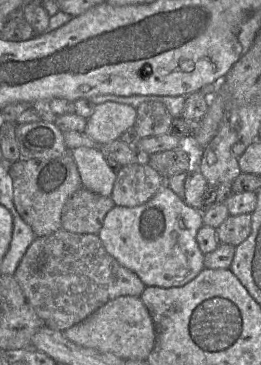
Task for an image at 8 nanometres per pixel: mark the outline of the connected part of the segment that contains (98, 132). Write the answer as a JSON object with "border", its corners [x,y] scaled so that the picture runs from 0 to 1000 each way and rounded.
{"border":[[[444,279],[383,282],[330,326],[322,364],[379,397],[398,397],[456,381],[487,353],[510,348],[521,318],[521,299],[506,290]]]}

